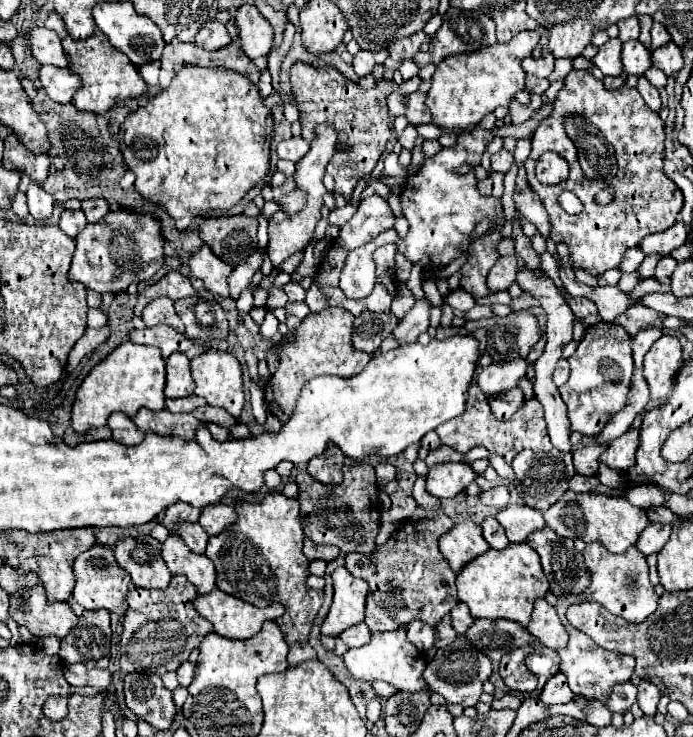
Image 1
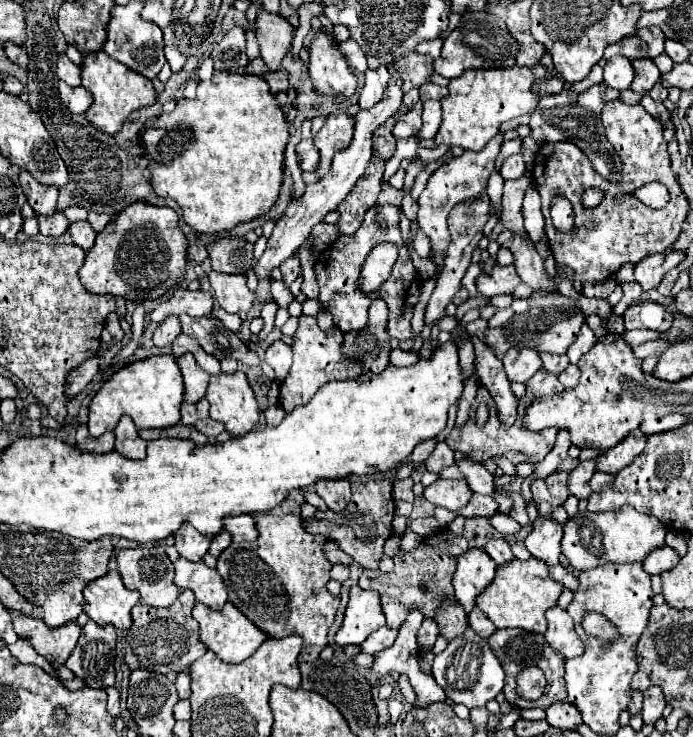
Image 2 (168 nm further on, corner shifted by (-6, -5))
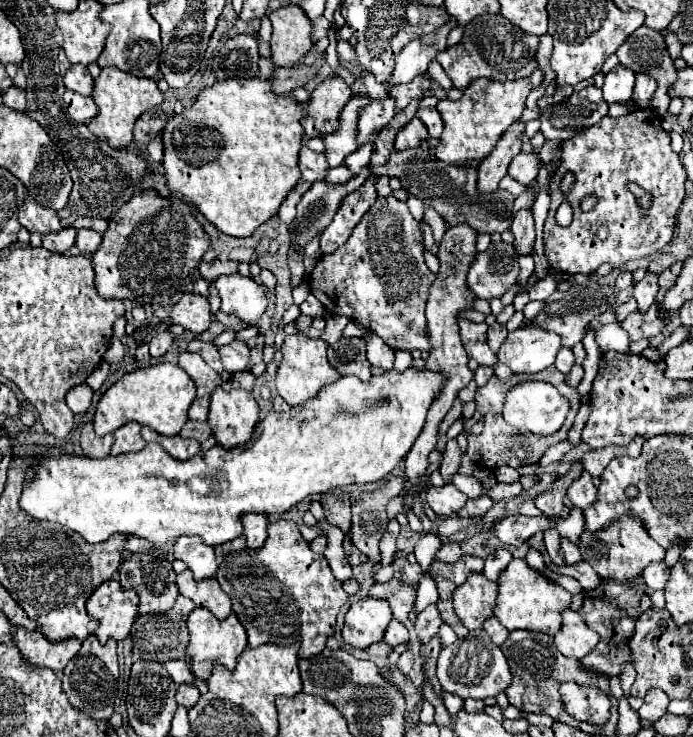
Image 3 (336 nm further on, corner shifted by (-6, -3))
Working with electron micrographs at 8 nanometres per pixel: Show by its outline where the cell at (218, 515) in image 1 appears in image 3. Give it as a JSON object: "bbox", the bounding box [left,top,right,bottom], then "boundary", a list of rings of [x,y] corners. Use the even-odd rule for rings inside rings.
{"bbox":[240,513,268,549],"boundary":[[[246,513],[240,519],[242,519],[242,525],[244,525],[246,545],[252,547],[252,549],[260,549],[260,545],[264,545],[264,541],[266,541],[268,519],[264,515],[256,515],[256,513]]]}

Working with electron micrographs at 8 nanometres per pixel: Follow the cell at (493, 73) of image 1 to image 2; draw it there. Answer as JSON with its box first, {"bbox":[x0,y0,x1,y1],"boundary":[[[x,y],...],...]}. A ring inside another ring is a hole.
{"bbox":[436,67,548,151],"boundary":[[[512,67],[512,69],[484,69],[466,71],[464,75],[450,81],[450,93],[442,99],[442,125],[436,135],[436,145],[462,147],[470,151],[480,151],[498,131],[504,121],[532,113],[536,109],[538,97],[532,87],[548,77],[546,67]]]}

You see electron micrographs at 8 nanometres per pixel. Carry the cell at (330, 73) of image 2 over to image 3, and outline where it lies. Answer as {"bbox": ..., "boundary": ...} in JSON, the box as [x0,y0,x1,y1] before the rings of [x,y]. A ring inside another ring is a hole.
{"bbox":[302,75,352,137],"boundary":[[[332,75],[326,81],[318,83],[310,93],[310,101],[304,105],[306,117],[302,119],[304,133],[316,137],[322,133],[332,133],[344,103],[352,99],[352,89],[340,75]]]}

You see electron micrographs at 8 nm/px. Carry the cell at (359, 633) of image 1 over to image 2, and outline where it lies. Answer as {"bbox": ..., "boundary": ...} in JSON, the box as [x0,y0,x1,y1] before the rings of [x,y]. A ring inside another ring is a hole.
{"bbox":[360,625,398,653],"boundary":[[[384,625],[378,631],[374,631],[370,635],[370,639],[366,639],[364,645],[360,645],[360,649],[362,649],[362,653],[378,653],[382,649],[388,649],[394,643],[396,635],[398,635],[398,629],[390,629]]]}

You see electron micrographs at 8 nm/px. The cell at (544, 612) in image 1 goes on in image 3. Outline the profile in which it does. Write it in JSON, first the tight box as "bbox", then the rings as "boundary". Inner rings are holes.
{"bbox":[554,609,600,659],"boundary":[[[572,609],[562,611],[562,627],[554,635],[554,645],[562,655],[580,659],[586,653],[590,653],[592,647],[596,647],[598,639],[600,637],[584,625],[582,617],[576,611]]]}

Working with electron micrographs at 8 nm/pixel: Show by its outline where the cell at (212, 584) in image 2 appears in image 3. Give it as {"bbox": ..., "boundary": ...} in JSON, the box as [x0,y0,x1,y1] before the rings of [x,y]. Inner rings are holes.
{"bbox":[176,569,232,619],"boundary":[[[186,569],[186,571],[178,573],[176,585],[178,585],[178,589],[184,597],[190,597],[198,607],[204,607],[204,609],[212,611],[218,619],[228,617],[228,613],[232,611],[230,597],[222,591],[220,583],[214,577],[196,581],[192,577],[192,571]]]}

